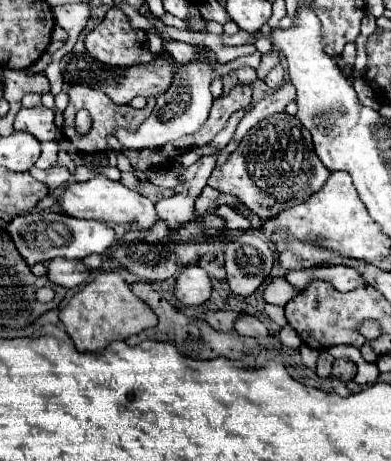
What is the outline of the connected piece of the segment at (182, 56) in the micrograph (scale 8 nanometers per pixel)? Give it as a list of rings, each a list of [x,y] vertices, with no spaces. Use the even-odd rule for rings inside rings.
[[[163,41],[163,47],[165,51],[177,61],[177,63],[187,63],[193,55],[195,55],[195,49],[193,45],[189,43],[179,43],[179,41]]]

